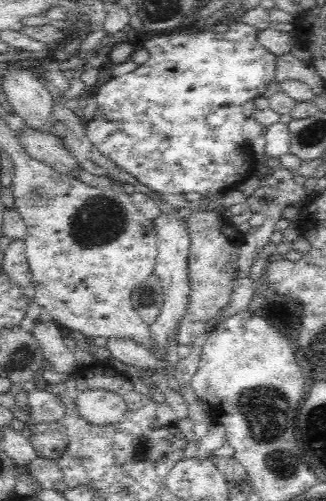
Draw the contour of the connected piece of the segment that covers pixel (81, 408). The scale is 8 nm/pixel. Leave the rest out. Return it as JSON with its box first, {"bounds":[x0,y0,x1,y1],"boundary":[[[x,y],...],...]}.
{"bounds":[76,390,125,424],"boundary":[[[87,390],[76,398],[76,407],[82,417],[94,424],[118,422],[125,413],[125,402],[110,390]]]}

